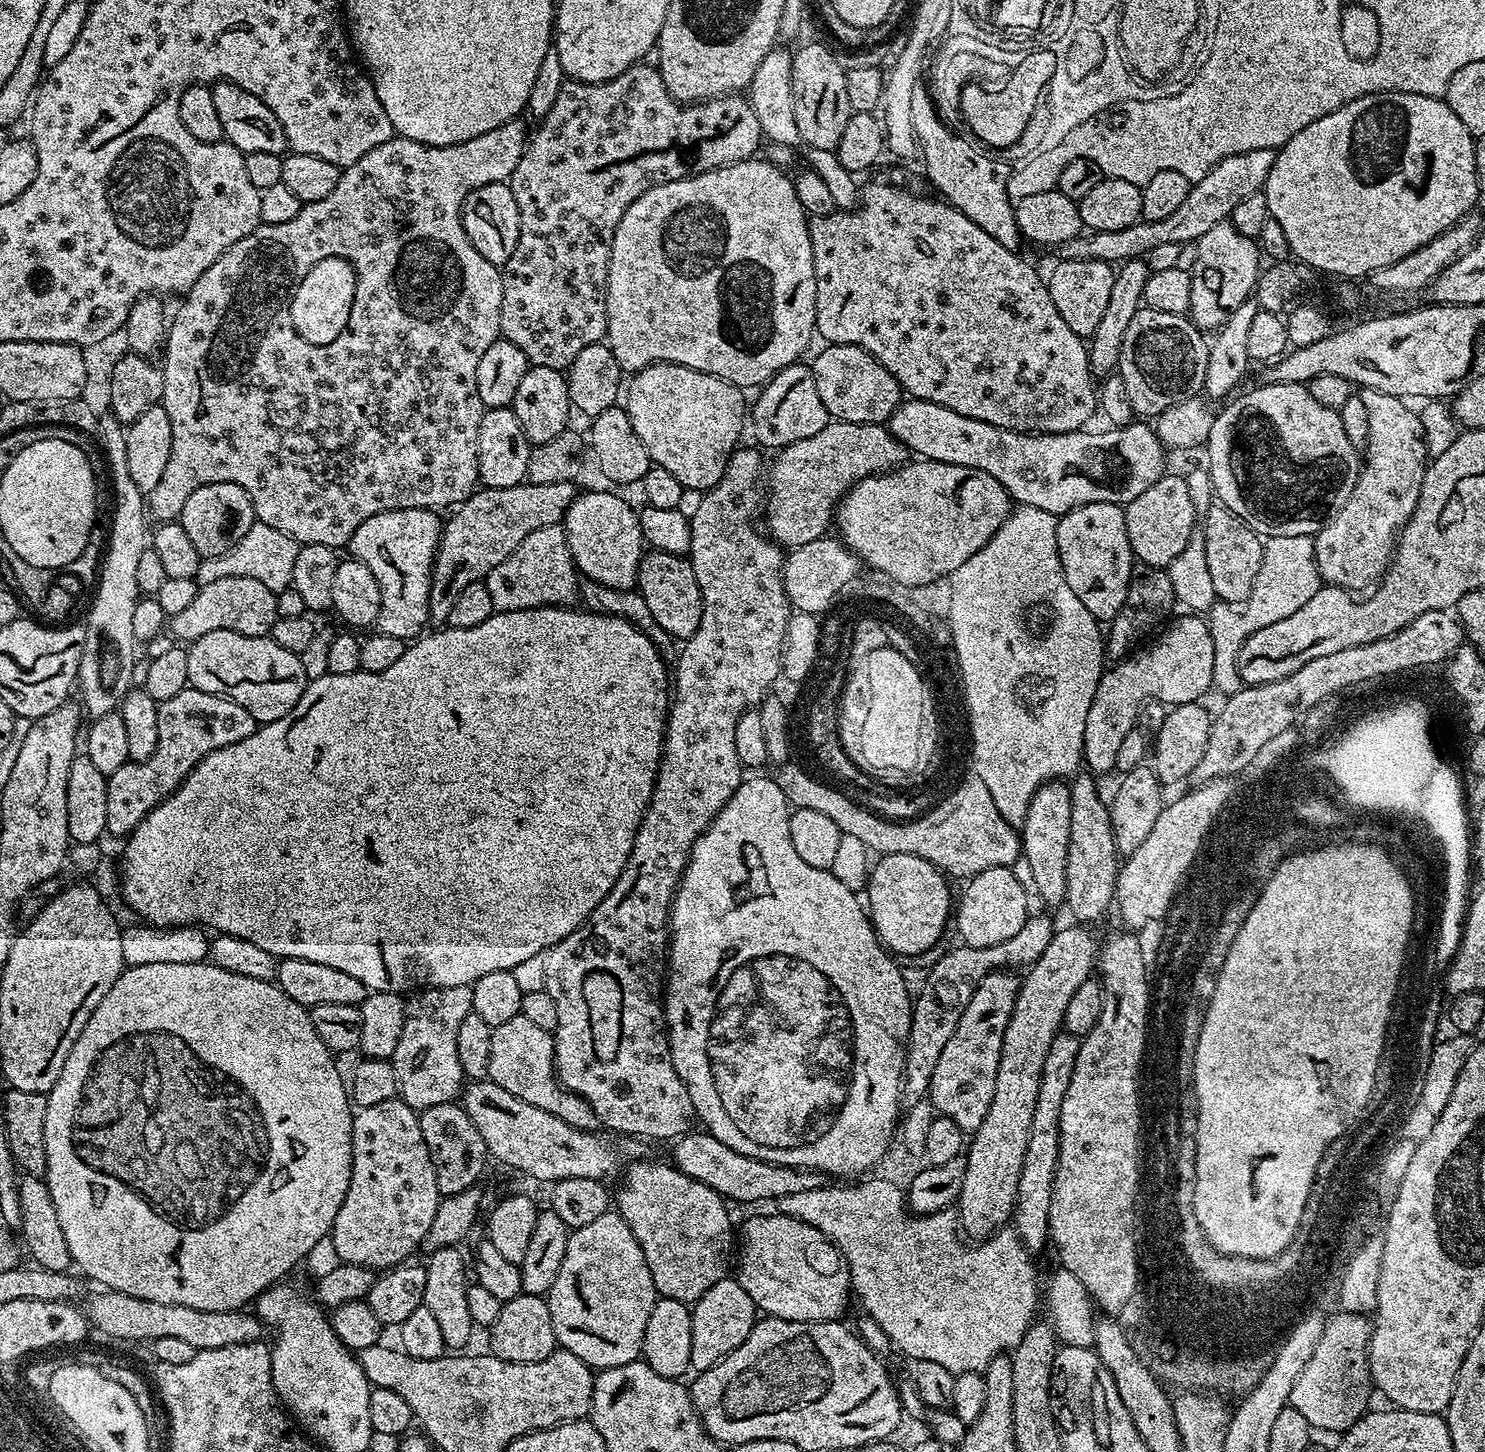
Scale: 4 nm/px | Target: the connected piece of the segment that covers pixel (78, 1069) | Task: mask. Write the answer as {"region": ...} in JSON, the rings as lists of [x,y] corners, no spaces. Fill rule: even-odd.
{"region":[[[154,962],[146,966],[125,967],[123,974],[110,986],[110,994],[98,1002],[94,1014],[86,1022],[82,1034],[74,1042],[70,1054],[66,1058],[66,1066],[62,1066],[62,1074],[58,1082],[48,1091],[46,1106],[46,1179],[50,1198],[54,1198],[54,1206],[58,1210],[58,1222],[62,1222],[62,1234],[66,1234],[66,1246],[70,1246],[72,1264],[80,1267],[85,1277],[97,1280],[97,1285],[113,1292],[130,1294],[134,1298],[146,1298],[150,1302],[170,1302],[178,1306],[194,1306],[194,1310],[222,1310],[235,1312],[251,1305],[256,1297],[261,1296],[267,1288],[281,1283],[284,1276],[296,1263],[303,1261],[314,1250],[314,1242],[318,1238],[329,1235],[332,1223],[342,1206],[342,1198],[346,1198],[346,1190],[350,1186],[350,1170],[352,1169],[352,1117],[353,1105],[350,1103],[350,1092],[346,1080],[340,1077],[336,1069],[334,1053],[318,1038],[318,1030],[314,1030],[314,1022],[308,1017],[309,1009],[303,1008],[294,998],[287,996],[279,984],[275,982],[258,982],[258,978],[242,978],[242,974],[230,974],[230,970],[222,970],[211,962],[203,964],[179,964],[178,962]]]}

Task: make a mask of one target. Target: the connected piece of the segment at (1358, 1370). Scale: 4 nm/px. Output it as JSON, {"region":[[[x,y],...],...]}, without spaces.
{"region":[[[1337,1311],[1334,1314],[1329,1317],[1327,1326],[1316,1341],[1310,1364],[1295,1382],[1289,1405],[1298,1410],[1298,1414],[1306,1418],[1314,1430],[1330,1430],[1336,1432],[1335,1434],[1343,1434],[1357,1419],[1355,1413],[1349,1414],[1348,1392],[1354,1380],[1352,1373],[1363,1377],[1367,1371],[1371,1323],[1363,1313]]]}

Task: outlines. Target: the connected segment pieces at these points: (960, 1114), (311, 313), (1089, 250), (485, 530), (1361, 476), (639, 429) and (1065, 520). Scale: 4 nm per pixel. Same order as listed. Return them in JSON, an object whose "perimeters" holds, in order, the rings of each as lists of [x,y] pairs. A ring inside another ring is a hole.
{"perimeters":[[[[997,970],[982,978],[982,982],[974,990],[974,998],[970,998],[970,1006],[966,1006],[958,1022],[958,1030],[950,1034],[950,1042],[946,1042],[942,1055],[938,1057],[938,1066],[934,1066],[934,1074],[930,1078],[927,1097],[932,1100],[935,1111],[958,1122],[958,1126],[966,1134],[971,1134],[978,1126],[982,1126],[982,1118],[986,1118],[986,1110],[990,1110],[990,1098],[994,1098],[994,1078],[998,1074],[1002,1038],[1006,1034],[1006,1026],[1010,1022],[1010,1014],[1014,1010],[1014,1002],[1020,989],[1020,980],[1012,976],[1015,975],[1011,971]]],[[[331,256],[310,266],[310,274],[302,278],[294,294],[294,302],[290,302],[294,330],[298,330],[298,334],[302,334],[302,338],[311,344],[334,342],[334,338],[346,330],[346,322],[350,322],[350,306],[354,306],[355,289],[356,271],[352,269],[350,261]]],[[[1277,149],[1246,150],[1246,154],[1230,154],[1230,158],[1222,158],[1206,174],[1206,178],[1195,181],[1186,194],[1186,199],[1170,214],[1161,220],[1141,219],[1134,226],[1126,226],[1126,230],[1104,230],[1088,232],[1070,238],[1070,242],[1059,245],[1060,260],[1101,260],[1116,266],[1125,260],[1147,257],[1154,246],[1163,246],[1165,242],[1174,242],[1181,246],[1195,244],[1206,231],[1213,229],[1218,223],[1231,217],[1234,206],[1242,202],[1242,198],[1250,198],[1250,194],[1261,191],[1270,178],[1270,170],[1276,161]]],[[[573,481],[550,482],[549,484],[523,483],[505,488],[485,488],[473,492],[470,499],[465,500],[451,513],[449,520],[443,525],[440,534],[440,548],[436,551],[436,565],[432,568],[432,585],[430,586],[430,602],[428,603],[428,619],[433,625],[447,625],[450,609],[454,607],[454,598],[466,590],[466,586],[481,583],[488,575],[514,550],[528,535],[534,534],[542,526],[554,526],[563,521],[568,508],[575,502],[578,489]]],[[[1360,388],[1358,395],[1362,406],[1366,406],[1366,422],[1370,422],[1372,431],[1362,452],[1362,467],[1356,477],[1356,485],[1354,490],[1350,490],[1350,498],[1346,498],[1346,506],[1335,512],[1324,526],[1328,529],[1328,576],[1323,583],[1349,590],[1367,589],[1383,577],[1394,551],[1398,530],[1410,518],[1418,500],[1426,461],[1429,459],[1419,415],[1411,412],[1401,397],[1382,394],[1382,390],[1373,388]]],[[[651,364],[629,380],[632,381],[629,384],[627,381],[622,406],[628,412],[634,434],[638,434],[638,438],[642,438],[642,446],[646,446],[649,461],[655,467],[670,470],[670,474],[674,474],[686,490],[713,488],[723,478],[728,459],[741,443],[740,435],[746,432],[745,393],[742,389],[714,374],[699,372],[681,364]]],[[[1094,502],[1090,506],[1078,506],[1070,510],[1056,522],[1056,537],[1058,538],[1058,554],[1062,562],[1062,574],[1070,590],[1074,590],[1074,598],[1082,601],[1082,606],[1090,610],[1090,614],[1098,622],[1111,622],[1124,608],[1126,590],[1132,577],[1134,557],[1130,538],[1126,534],[1124,508],[1110,502]]]]}

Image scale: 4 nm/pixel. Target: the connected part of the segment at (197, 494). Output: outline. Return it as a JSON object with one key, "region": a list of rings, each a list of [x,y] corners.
{"region":[[[201,484],[190,498],[186,498],[186,506],[180,511],[179,524],[186,530],[190,542],[194,542],[194,550],[202,558],[221,556],[231,550],[236,543],[250,530],[250,526],[257,523],[254,506],[237,484]]]}

